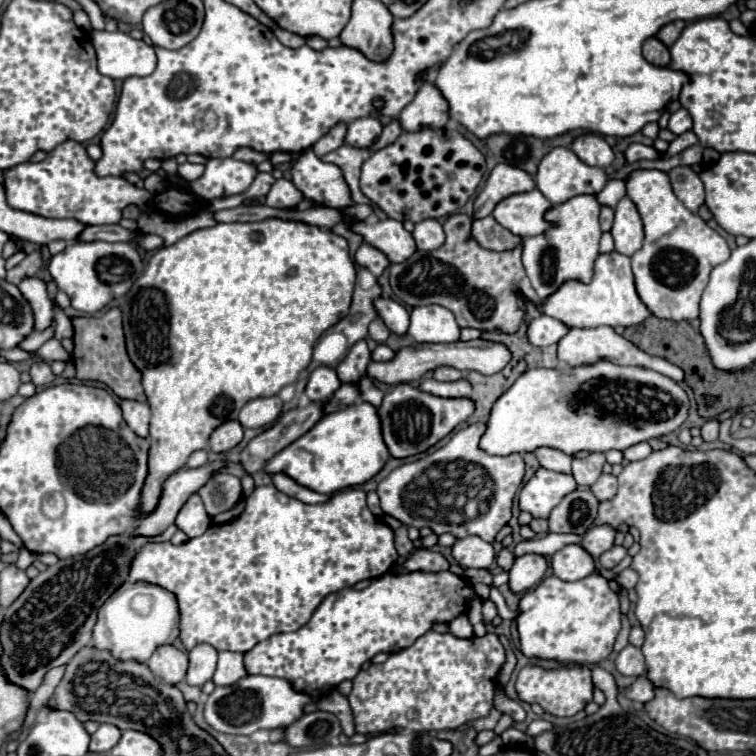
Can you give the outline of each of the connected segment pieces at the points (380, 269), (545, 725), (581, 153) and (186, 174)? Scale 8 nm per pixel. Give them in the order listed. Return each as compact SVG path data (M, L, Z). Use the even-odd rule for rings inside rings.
M362 243L360 245L360 249L356 251L356 257L354 259L356 259L358 265L366 267L368 271L372 271L376 277L380 277L384 273L384 269L390 265L388 257L382 251L378 251L376 247L368 245L368 243Z
M536 719L536 721L532 721L530 723L530 727L524 731L526 735L530 735L530 737L536 737L536 735L540 735L540 733L544 733L544 731L548 731L548 729L552 729L554 725L550 723L550 721L544 721L544 719Z
M586 133L580 135L574 143L572 143L572 151L586 163L586 165L594 165L594 167L608 167L614 161L614 151L612 147L606 143L604 137L594 135L594 133Z
M186 161L178 166L178 175L187 181L193 181L202 176L205 166L202 164L192 164Z

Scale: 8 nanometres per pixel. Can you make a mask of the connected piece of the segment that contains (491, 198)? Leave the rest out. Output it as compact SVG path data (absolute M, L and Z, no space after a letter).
M500 163L492 169L486 185L482 187L482 191L478 193L478 197L474 199L474 219L482 219L492 215L494 207L516 193L524 193L524 191L532 191L536 187L534 177L528 175L526 171Z

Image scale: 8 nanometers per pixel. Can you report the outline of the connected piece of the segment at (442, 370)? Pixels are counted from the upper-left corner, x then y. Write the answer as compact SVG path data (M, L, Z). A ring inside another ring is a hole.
M438 367L438 369L434 369L432 375L434 375L436 381L458 381L458 379L464 377L462 371L452 369L452 367Z

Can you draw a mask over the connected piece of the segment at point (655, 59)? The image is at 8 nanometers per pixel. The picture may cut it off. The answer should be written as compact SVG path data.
M650 37L646 43L644 43L644 57L646 61L650 61L652 65L658 65L658 67L668 67L670 65L670 51L664 43L660 43L656 37Z

